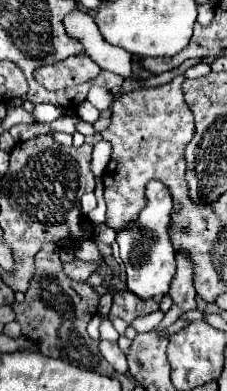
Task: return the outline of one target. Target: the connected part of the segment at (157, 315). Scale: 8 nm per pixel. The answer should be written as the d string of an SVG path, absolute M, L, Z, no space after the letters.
M155 311L151 315L145 315L145 317L139 317L131 323L131 327L137 331L137 333L147 333L147 331L153 331L163 319L163 313L161 311Z

